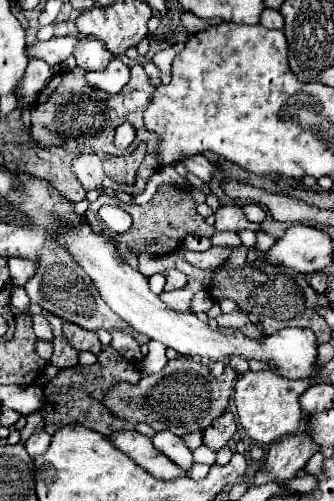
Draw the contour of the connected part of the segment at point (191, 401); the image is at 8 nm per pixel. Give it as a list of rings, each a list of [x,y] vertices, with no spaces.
[[[169,361],[169,365],[159,373],[141,373],[141,381],[137,385],[131,383],[117,383],[105,393],[101,399],[103,405],[115,415],[125,421],[133,423],[149,423],[155,431],[171,431],[179,437],[203,431],[213,419],[217,419],[229,403],[233,393],[233,379],[237,373],[231,367],[225,367],[223,375],[211,377],[209,369],[195,361]]]

